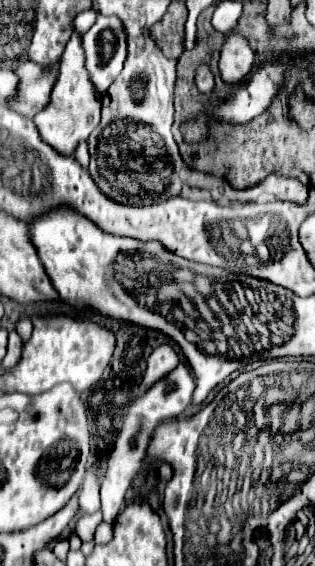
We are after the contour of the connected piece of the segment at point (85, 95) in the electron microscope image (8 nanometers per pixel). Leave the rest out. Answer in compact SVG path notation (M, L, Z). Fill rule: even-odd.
M73 34L73 38L67 42L67 48L61 58L59 66L59 78L51 92L51 102L43 112L35 116L35 126L39 128L41 140L45 144L51 144L57 152L63 152L63 156L73 156L79 142L87 140L93 128L99 124L99 110L101 110L101 96L93 88L87 70L85 70L85 56L81 50L79 34Z

